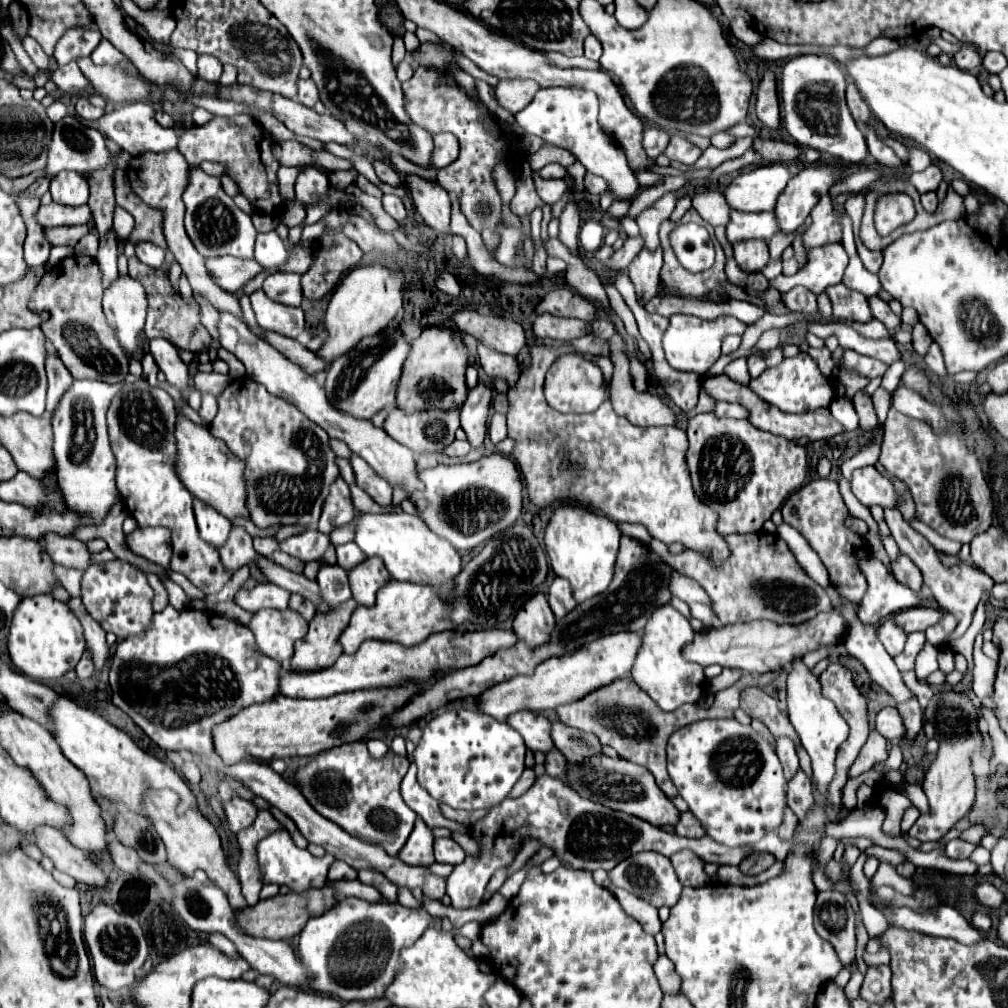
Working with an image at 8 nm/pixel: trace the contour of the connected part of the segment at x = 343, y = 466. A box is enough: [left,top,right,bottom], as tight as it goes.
[337,458,355,486]

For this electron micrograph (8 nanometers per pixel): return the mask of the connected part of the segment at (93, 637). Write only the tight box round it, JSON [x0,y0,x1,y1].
[67,596,109,676]

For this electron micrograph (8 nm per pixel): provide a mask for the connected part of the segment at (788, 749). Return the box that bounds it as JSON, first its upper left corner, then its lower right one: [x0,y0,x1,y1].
[777,738,799,782]

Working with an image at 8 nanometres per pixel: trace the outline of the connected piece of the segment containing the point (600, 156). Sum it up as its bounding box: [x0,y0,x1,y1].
[515,88,641,200]

